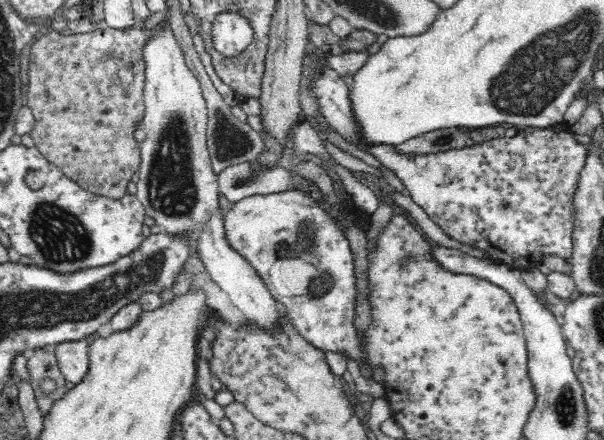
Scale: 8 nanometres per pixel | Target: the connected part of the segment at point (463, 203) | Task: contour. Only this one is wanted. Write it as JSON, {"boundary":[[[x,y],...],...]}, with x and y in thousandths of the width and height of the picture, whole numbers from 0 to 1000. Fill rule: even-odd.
{"boundary":[[[513,100],[518,109],[518,125],[526,130],[530,141],[530,161],[526,161],[515,180],[515,202],[523,216],[523,234],[526,234],[526,248],[550,286],[560,307],[566,307],[576,325],[589,330],[593,339],[606,343],[609,352],[616,352],[623,366],[629,366],[634,380],[652,389],[661,402],[662,411],[671,420],[677,434],[677,443],[682,445],[682,455],[694,466],[697,475],[705,480],[705,486],[740,532],[773,557],[795,564],[801,570],[805,582],[815,584],[816,591],[831,591],[831,595],[843,609],[858,611],[886,611],[889,609],[901,584],[906,580],[922,580],[934,589],[944,586],[947,570],[947,441],[954,430],[954,414],[965,382],[967,364],[972,350],[972,332],[955,320],[947,307],[944,289],[935,282],[921,282],[919,286],[907,289],[907,293],[884,293],[882,289],[871,289],[858,293],[858,300],[851,309],[836,309],[831,316],[811,316],[811,320],[801,320],[801,325],[788,323],[781,332],[772,332],[768,339],[750,339],[740,345],[710,348],[710,350],[685,350],[685,345],[664,345],[659,334],[642,327],[613,325],[603,300],[599,286],[594,282],[594,273],[589,270],[586,259],[586,245],[583,245],[581,207],[576,191],[573,191],[570,177],[563,173],[553,157],[546,155],[540,145],[540,125],[525,116],[522,105]]]}

